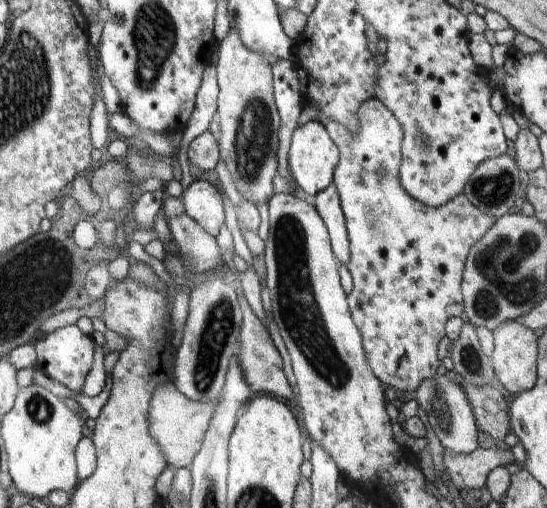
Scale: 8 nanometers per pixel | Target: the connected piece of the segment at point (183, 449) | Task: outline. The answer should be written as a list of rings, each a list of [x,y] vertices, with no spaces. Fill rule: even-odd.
[[[173,383],[156,386],[148,411],[148,429],[152,439],[156,439],[164,459],[176,468],[189,468],[196,453],[200,451],[210,419],[214,415],[216,403],[192,401],[180,393]]]

